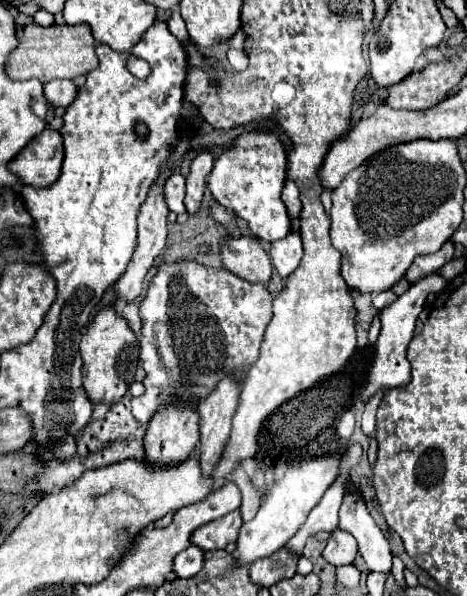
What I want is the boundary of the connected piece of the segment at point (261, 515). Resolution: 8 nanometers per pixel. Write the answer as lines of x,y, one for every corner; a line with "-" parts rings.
334,457
334,459
312,459
296,467
290,467
286,475
272,485
272,491
268,499
260,505
256,517
240,527
236,549
232,553
236,557
234,565
252,565
254,561
282,549
284,543
304,525
308,513
322,499
326,489
336,481
338,465
340,459

